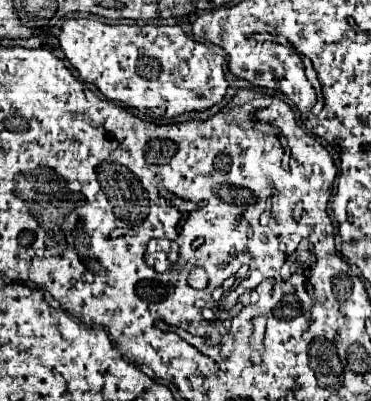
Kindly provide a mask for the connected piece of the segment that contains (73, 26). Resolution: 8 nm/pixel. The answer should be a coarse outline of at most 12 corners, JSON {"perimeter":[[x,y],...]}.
{"perimeter":[[70,18],[84,82],[168,118],[226,96],[226,58],[180,26]]}

